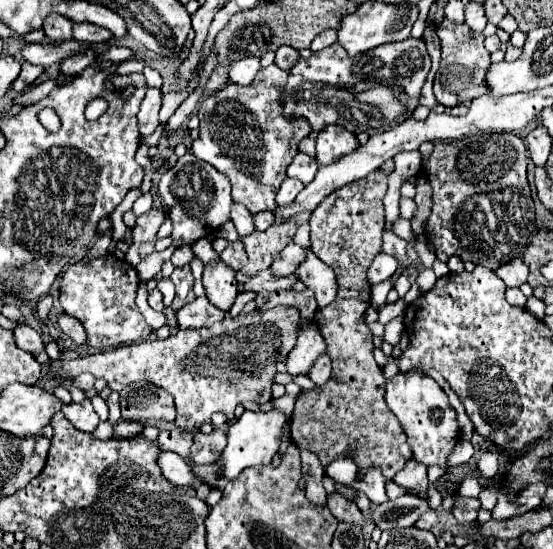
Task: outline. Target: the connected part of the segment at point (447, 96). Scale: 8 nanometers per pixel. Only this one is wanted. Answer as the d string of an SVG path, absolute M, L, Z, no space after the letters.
M444 19L438 25L436 33L440 37L440 49L442 49L440 69L434 77L436 101L444 107L454 107L454 105L466 103L478 95L484 95L486 91L480 91L480 83L484 83L484 75L486 75L488 63L490 63L488 51L484 49L484 34L472 31L466 23L456 23L450 19Z

